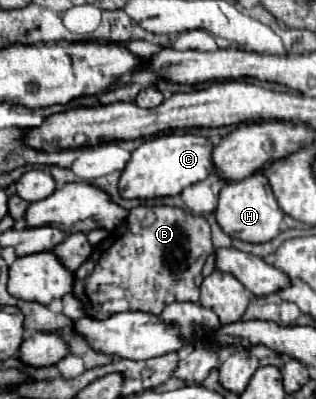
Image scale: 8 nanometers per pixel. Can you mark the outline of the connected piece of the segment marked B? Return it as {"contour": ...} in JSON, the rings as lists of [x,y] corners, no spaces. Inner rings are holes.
{"contour":[[[139,205],[93,247],[91,257],[75,271],[73,295],[81,301],[85,315],[93,319],[109,319],[123,311],[159,315],[165,305],[175,301],[197,303],[201,269],[211,251],[211,227],[203,215],[169,205]]]}

